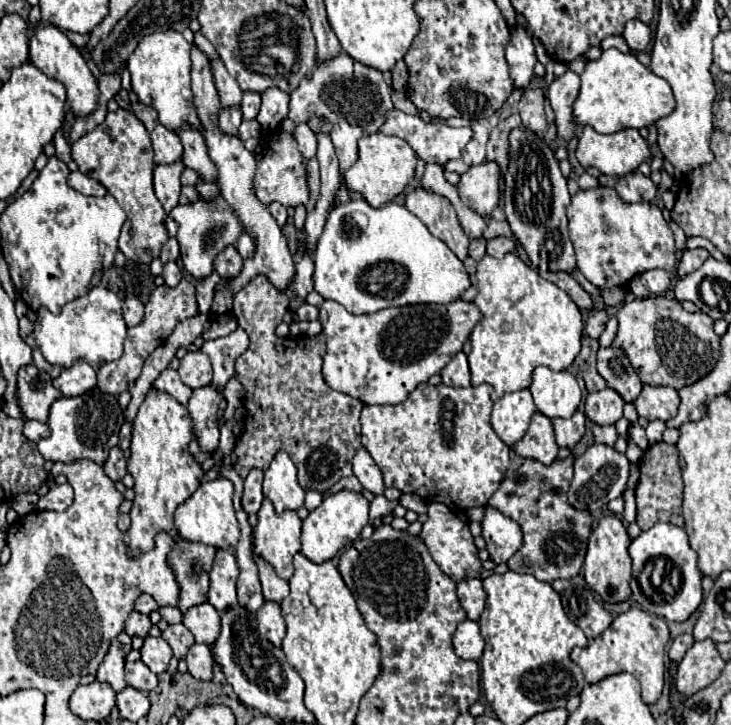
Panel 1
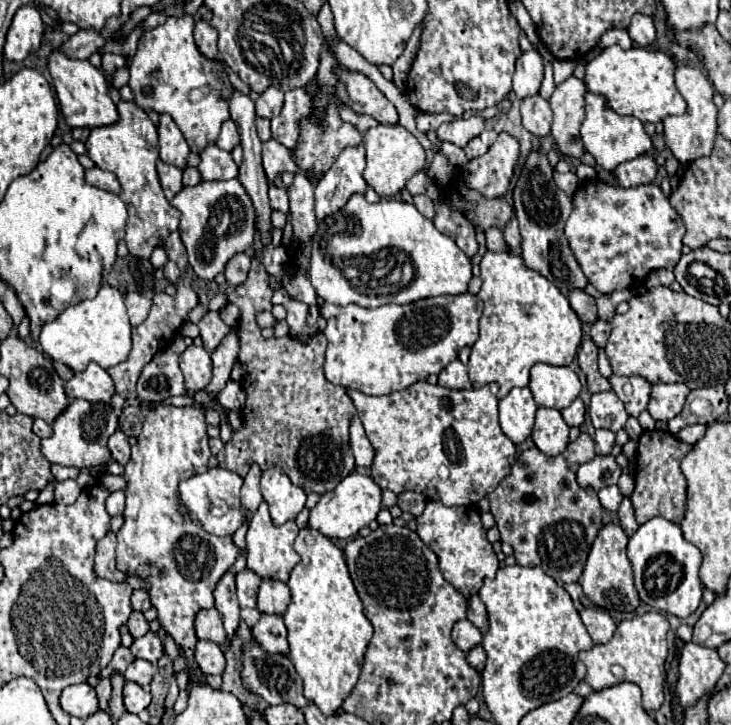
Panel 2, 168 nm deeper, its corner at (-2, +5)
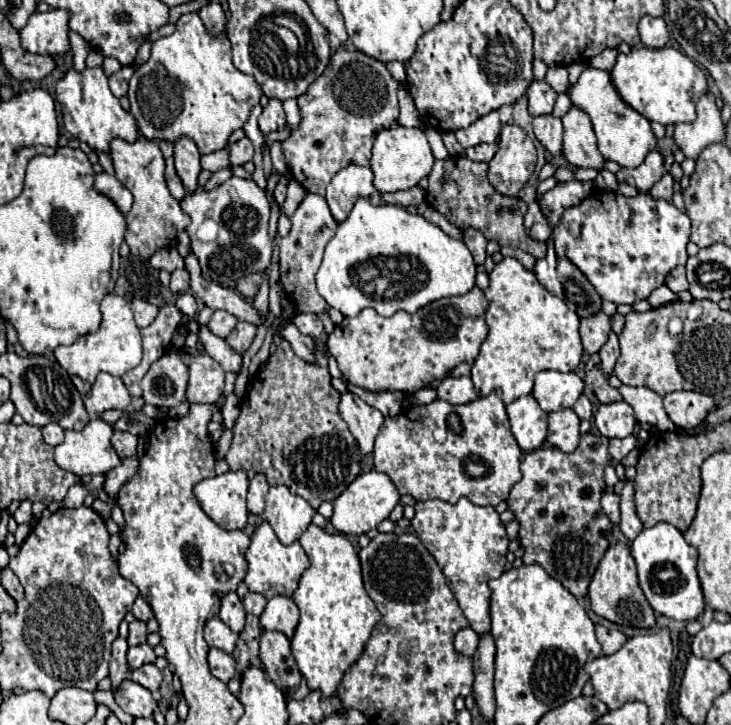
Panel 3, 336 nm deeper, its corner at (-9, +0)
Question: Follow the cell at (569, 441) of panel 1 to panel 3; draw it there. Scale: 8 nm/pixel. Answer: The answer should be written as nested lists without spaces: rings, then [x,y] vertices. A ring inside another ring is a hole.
[[[584,394],[576,400],[576,404],[574,404],[572,410],[576,412],[576,416],[578,416],[580,420],[590,420],[590,418],[592,418],[592,406],[590,406],[590,402],[588,402],[588,398],[586,398]]]

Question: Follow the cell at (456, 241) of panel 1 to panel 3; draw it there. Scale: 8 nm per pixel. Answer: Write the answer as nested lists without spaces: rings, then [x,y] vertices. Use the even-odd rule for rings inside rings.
[[[462,228],[462,242],[468,246],[468,250],[472,252],[474,256],[474,262],[476,264],[484,264],[486,260],[486,238],[480,230],[474,230],[474,228]]]

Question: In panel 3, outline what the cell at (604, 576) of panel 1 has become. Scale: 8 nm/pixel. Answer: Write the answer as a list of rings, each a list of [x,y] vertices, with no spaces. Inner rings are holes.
[[[616,542],[606,550],[604,558],[600,560],[600,564],[596,568],[596,574],[592,576],[588,596],[590,596],[592,610],[598,616],[602,616],[614,624],[634,626],[634,628],[652,628],[654,626],[654,618],[656,618],[654,610],[648,604],[648,600],[644,598],[644,592],[642,592],[642,588],[638,584],[638,576],[636,576],[636,562],[630,556],[630,548],[624,542]]]

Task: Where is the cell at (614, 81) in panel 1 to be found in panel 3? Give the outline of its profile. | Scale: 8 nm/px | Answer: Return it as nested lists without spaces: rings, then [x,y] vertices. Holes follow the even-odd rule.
[[[640,46],[632,48],[628,54],[618,54],[610,78],[616,92],[630,108],[662,126],[692,122],[696,118],[694,104],[708,90],[702,68],[676,48]]]

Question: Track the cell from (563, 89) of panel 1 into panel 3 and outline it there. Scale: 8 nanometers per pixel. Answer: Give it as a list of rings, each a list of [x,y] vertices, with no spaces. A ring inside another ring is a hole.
[[[572,104],[570,110],[562,116],[562,124],[564,124],[564,144],[562,144],[564,158],[574,168],[602,170],[604,158],[596,148],[596,136],[588,114]]]

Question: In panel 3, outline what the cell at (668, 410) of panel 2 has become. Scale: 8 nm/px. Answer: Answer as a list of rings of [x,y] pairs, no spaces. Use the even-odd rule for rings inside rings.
[[[670,392],[664,396],[664,410],[668,418],[680,428],[692,428],[708,416],[714,400],[698,392]]]

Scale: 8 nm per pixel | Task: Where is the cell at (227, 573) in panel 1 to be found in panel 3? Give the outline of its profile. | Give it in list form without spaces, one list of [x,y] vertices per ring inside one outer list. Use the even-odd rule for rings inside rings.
[[[228,592],[222,598],[222,608],[220,608],[220,620],[230,628],[230,630],[242,630],[246,624],[246,612],[244,606],[238,598],[236,592]]]

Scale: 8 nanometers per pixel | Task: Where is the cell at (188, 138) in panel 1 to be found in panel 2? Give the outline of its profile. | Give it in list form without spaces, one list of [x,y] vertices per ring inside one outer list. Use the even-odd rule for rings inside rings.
[[[217,145],[205,147],[205,151],[199,155],[199,171],[203,181],[221,181],[221,179],[233,179],[237,177],[237,165],[231,157],[231,153],[219,149]]]

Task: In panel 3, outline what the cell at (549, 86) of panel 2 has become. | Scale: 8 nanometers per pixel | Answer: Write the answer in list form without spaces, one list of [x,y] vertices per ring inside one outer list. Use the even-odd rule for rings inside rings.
[[[564,92],[564,94],[558,94],[558,98],[556,98],[556,104],[554,104],[554,116],[564,116],[566,112],[568,112],[568,108],[570,108],[570,98],[568,98],[568,94]]]

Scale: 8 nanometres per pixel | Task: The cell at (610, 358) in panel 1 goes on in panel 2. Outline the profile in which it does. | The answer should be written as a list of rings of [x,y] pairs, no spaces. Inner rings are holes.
[[[611,375],[609,381],[611,381],[617,397],[625,403],[625,409],[629,415],[639,417],[639,413],[647,409],[649,393],[651,393],[651,383],[647,379],[637,377],[637,375],[633,375],[633,377]]]

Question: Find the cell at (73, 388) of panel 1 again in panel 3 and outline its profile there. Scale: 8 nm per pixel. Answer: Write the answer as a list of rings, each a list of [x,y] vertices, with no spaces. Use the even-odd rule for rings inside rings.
[[[100,372],[96,382],[92,384],[92,390],[84,396],[84,406],[90,418],[96,418],[102,412],[112,408],[126,410],[128,404],[130,404],[130,394],[124,382],[118,376],[112,376],[108,372]]]

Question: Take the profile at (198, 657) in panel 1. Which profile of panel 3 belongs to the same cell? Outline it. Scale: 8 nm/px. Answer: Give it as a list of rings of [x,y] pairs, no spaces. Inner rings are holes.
[[[210,648],[208,664],[210,664],[210,672],[222,682],[228,682],[228,680],[232,680],[236,676],[236,670],[234,670],[236,662],[234,662],[234,658],[230,654],[218,650],[218,648]]]

